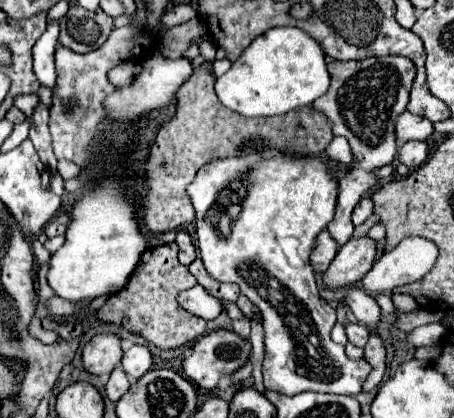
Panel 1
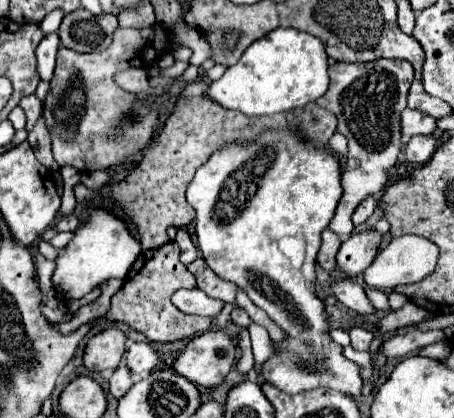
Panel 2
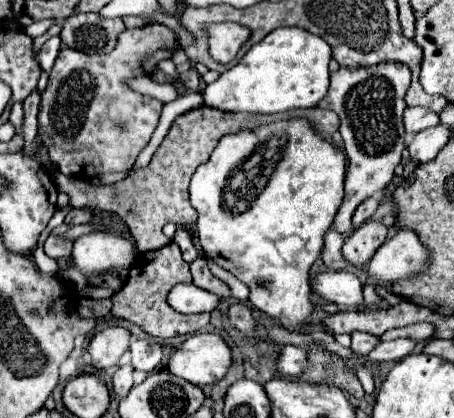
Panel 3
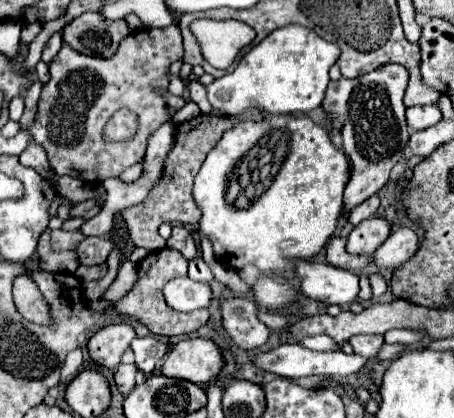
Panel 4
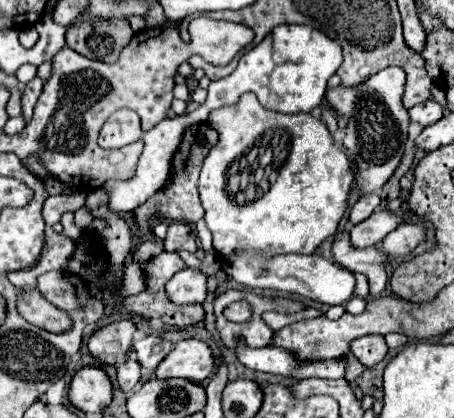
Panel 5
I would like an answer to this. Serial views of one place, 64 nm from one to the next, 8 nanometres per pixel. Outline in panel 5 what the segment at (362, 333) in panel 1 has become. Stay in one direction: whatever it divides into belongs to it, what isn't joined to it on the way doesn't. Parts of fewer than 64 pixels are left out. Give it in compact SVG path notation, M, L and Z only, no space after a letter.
M368 334L368 336L352 340L350 350L368 368L376 366L388 354L388 346L384 342L384 336L376 336L376 334Z

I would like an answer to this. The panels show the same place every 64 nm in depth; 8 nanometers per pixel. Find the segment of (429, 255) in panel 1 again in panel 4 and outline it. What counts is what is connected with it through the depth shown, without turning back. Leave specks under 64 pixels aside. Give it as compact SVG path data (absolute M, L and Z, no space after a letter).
M400 226L372 254L372 260L374 260L374 264L378 264L378 268L394 270L394 268L402 266L406 260L410 260L416 254L418 244L420 244L418 234L408 226Z

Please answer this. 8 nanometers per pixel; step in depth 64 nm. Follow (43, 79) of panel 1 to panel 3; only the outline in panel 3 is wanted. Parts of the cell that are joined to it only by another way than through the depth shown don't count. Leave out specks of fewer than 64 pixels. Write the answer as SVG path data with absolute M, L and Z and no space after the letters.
M60 36L50 38L50 40L42 46L38 60L40 60L40 66L42 66L46 72L52 68L52 64L54 64L58 52L60 52Z

